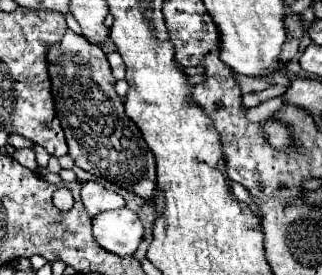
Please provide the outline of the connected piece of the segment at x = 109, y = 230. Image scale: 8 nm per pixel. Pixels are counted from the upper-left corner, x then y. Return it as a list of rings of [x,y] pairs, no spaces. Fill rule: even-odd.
[[[127,207],[105,211],[93,219],[95,241],[115,255],[133,255],[143,235],[145,229],[141,219]]]

